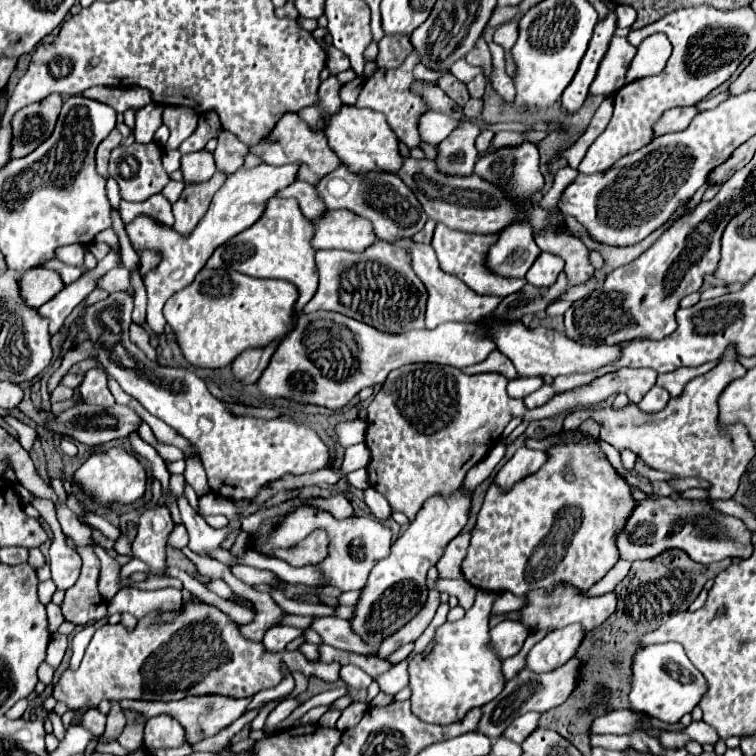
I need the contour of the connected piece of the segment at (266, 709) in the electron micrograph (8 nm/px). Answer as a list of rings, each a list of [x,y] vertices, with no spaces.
[[[286,696],[280,697],[264,706],[258,716],[251,722],[251,730],[262,730],[265,726],[265,721],[269,713],[285,698]]]

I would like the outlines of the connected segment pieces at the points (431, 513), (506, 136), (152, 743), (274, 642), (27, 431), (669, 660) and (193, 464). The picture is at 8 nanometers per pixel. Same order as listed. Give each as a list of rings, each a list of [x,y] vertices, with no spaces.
[[[464,486],[450,496],[432,496],[432,500],[424,502],[424,508],[420,508],[410,528],[392,544],[392,552],[372,568],[368,584],[356,604],[356,614],[350,624],[364,642],[378,648],[386,636],[400,630],[420,612],[428,596],[426,572],[440,560],[448,542],[462,532],[468,522],[470,508],[472,494],[464,490]]]
[[[503,131],[498,132],[491,141],[491,145],[496,149],[510,147],[514,148],[516,144],[522,144],[524,142],[524,136],[520,132]]]
[[[160,714],[146,722],[144,744],[148,748],[178,748],[184,744],[184,728],[168,714]]]
[[[276,626],[276,628],[268,630],[268,634],[270,634],[272,640],[264,640],[264,646],[272,652],[280,652],[280,650],[286,648],[288,642],[298,638],[302,634],[302,630],[294,628],[294,626]]]
[[[8,418],[8,420],[10,420],[10,426],[18,432],[18,442],[20,442],[20,446],[22,446],[26,452],[30,452],[32,446],[34,446],[34,440],[36,440],[36,432],[34,432],[30,426],[26,426],[26,424],[22,424],[20,420],[16,420],[16,418]]]
[[[676,642],[652,644],[636,652],[632,662],[632,692],[630,704],[636,712],[648,718],[658,718],[666,724],[676,724],[684,714],[690,714],[698,706],[700,696],[708,690],[708,682],[694,668],[694,664],[684,654],[684,648]]]
[[[188,458],[188,460],[186,460],[184,478],[186,478],[186,482],[196,490],[196,496],[198,496],[198,498],[202,498],[204,494],[210,492],[210,486],[208,486],[208,482],[206,482],[206,472],[204,472],[200,460],[196,460],[196,458]]]

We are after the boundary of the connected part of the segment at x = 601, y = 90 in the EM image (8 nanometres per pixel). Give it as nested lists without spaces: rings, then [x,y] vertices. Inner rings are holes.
[[[612,38],[610,48],[598,68],[598,74],[590,86],[590,94],[610,96],[626,84],[626,70],[636,56],[636,46],[626,38]]]

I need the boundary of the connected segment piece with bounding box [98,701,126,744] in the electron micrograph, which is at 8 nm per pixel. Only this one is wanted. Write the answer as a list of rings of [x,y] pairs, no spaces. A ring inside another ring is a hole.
[[[112,701],[111,710],[107,715],[107,723],[104,734],[102,734],[99,744],[105,744],[111,740],[115,740],[122,733],[126,724],[126,719],[120,708],[119,702]]]

